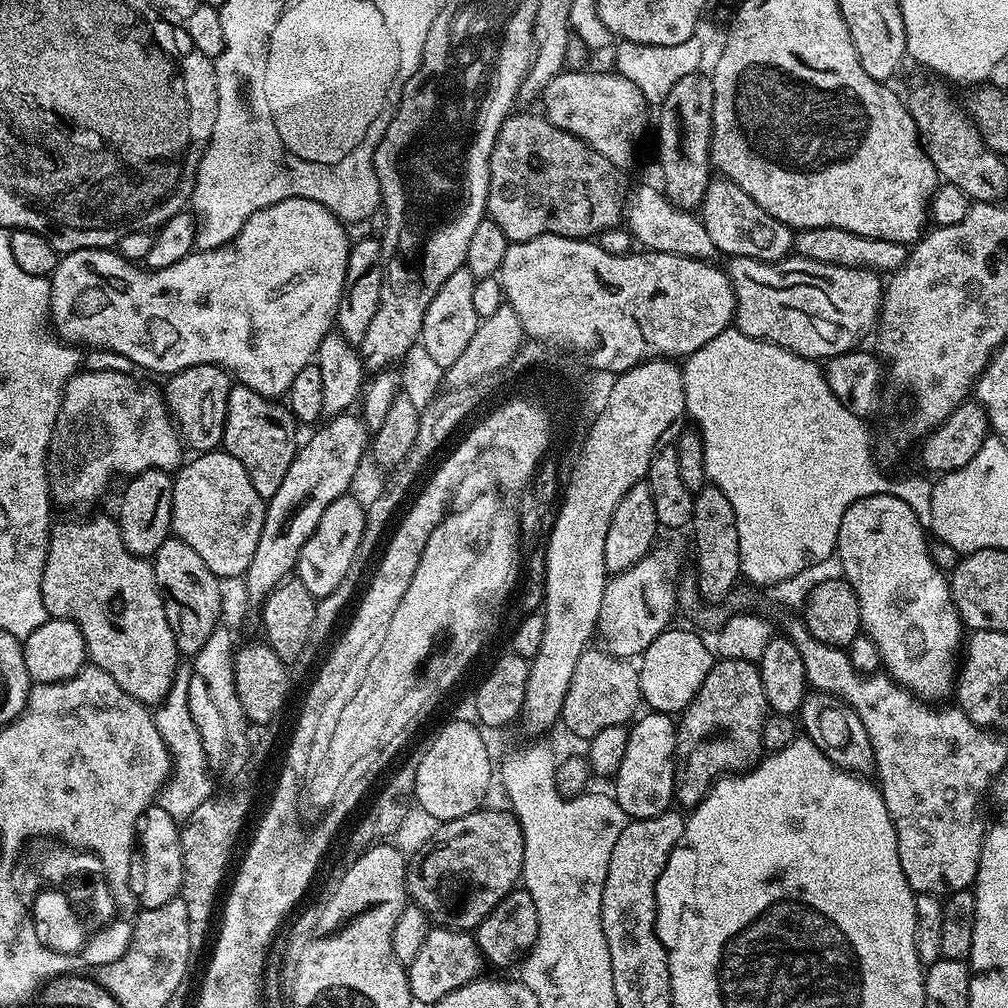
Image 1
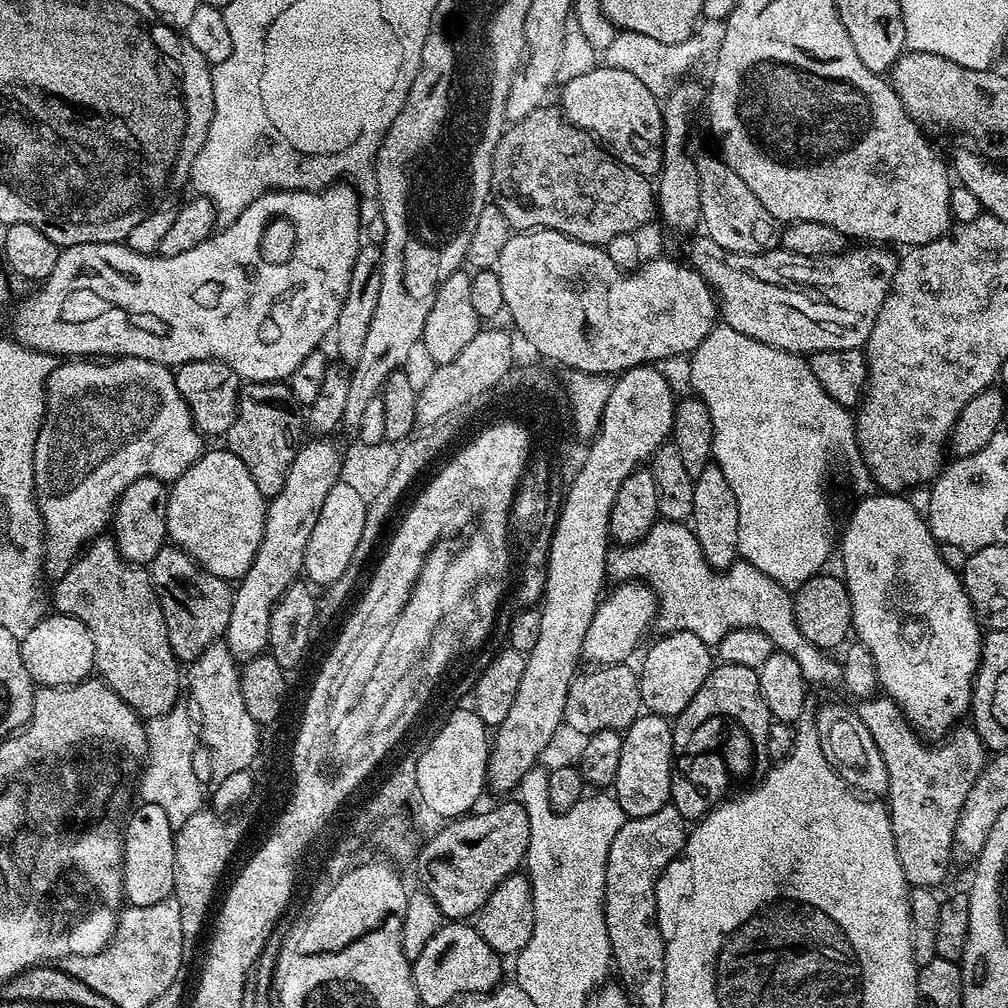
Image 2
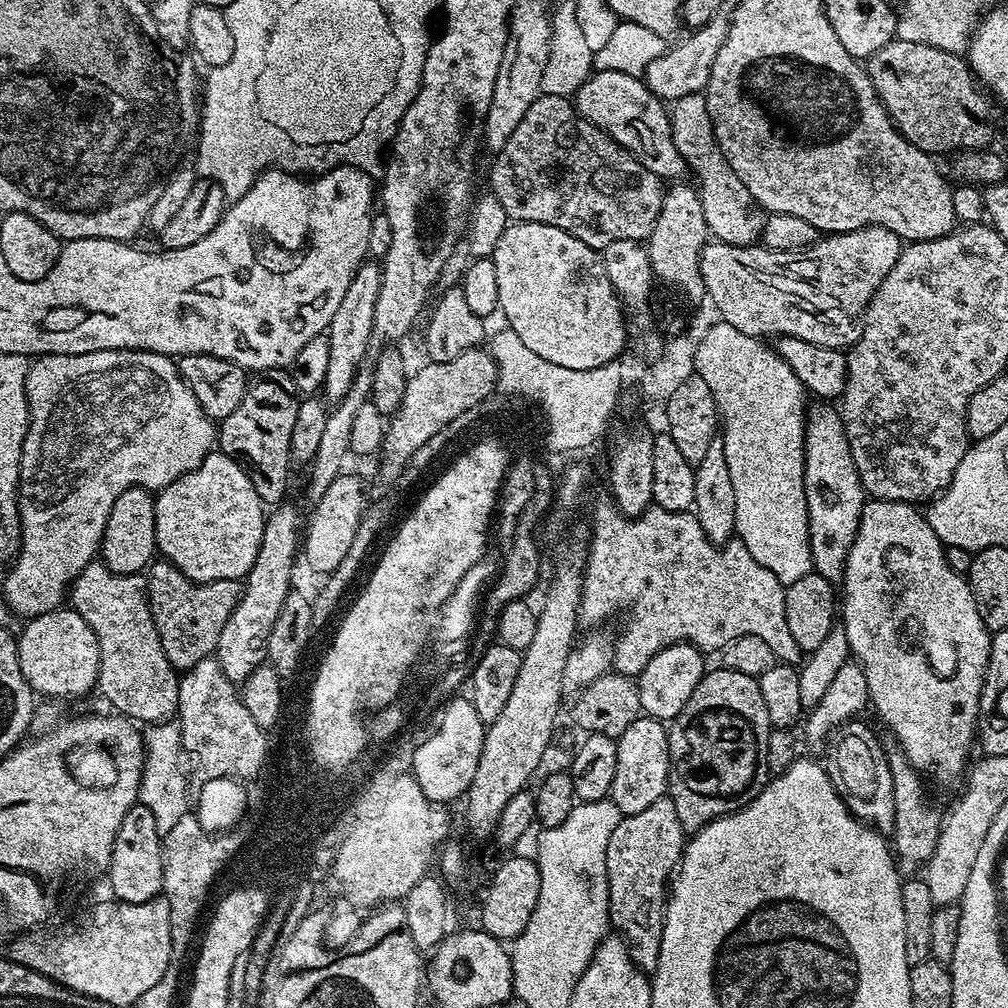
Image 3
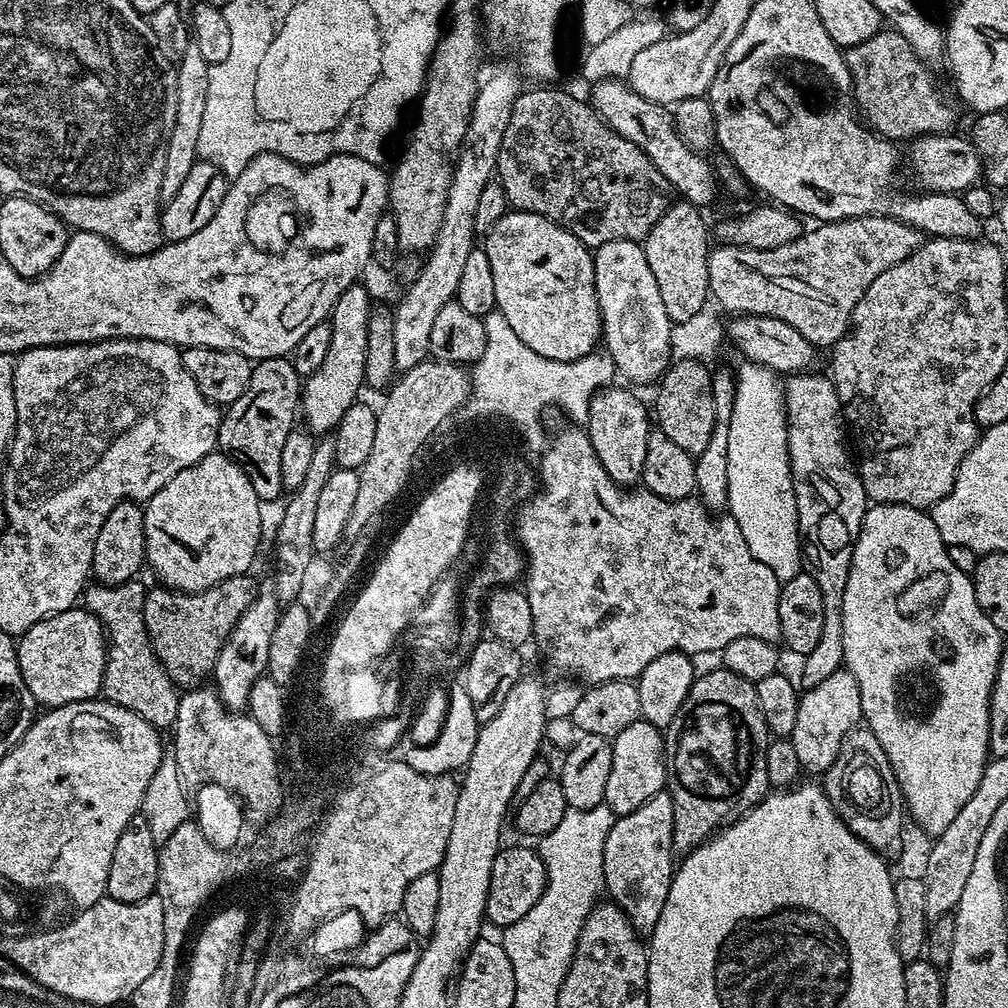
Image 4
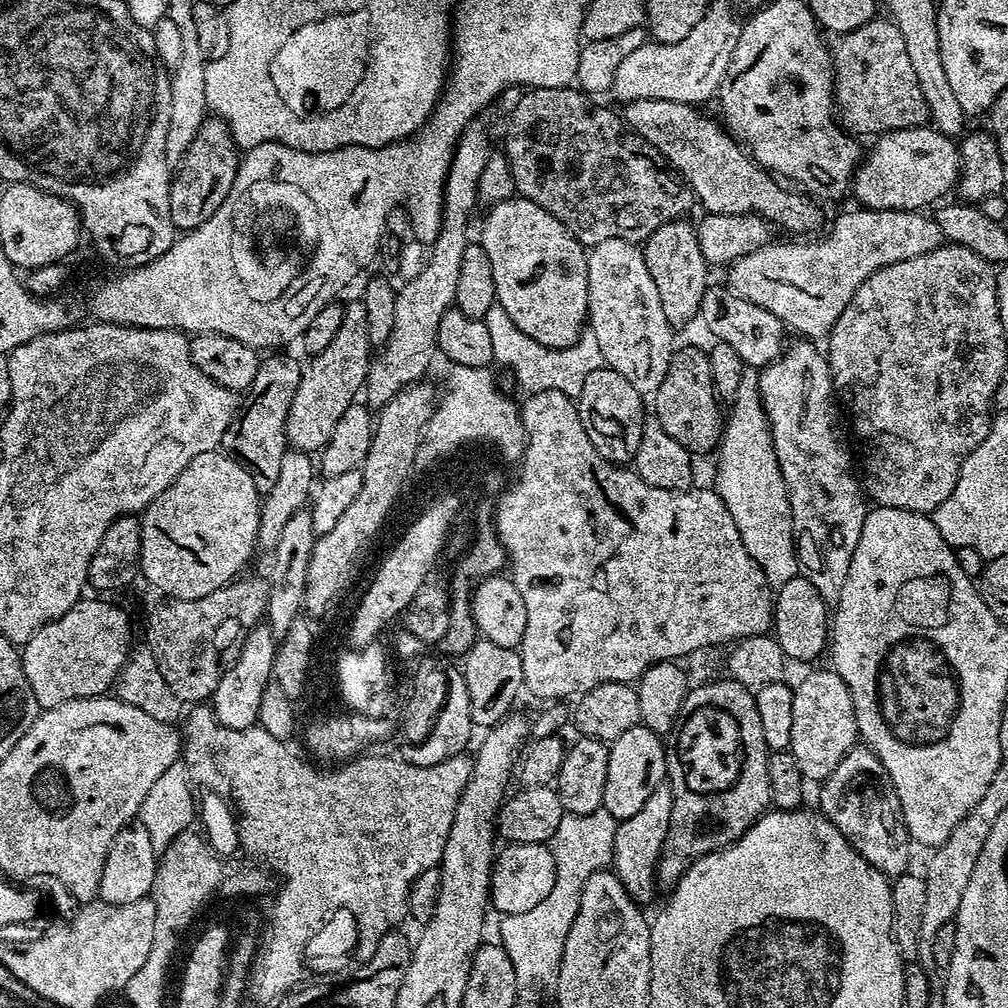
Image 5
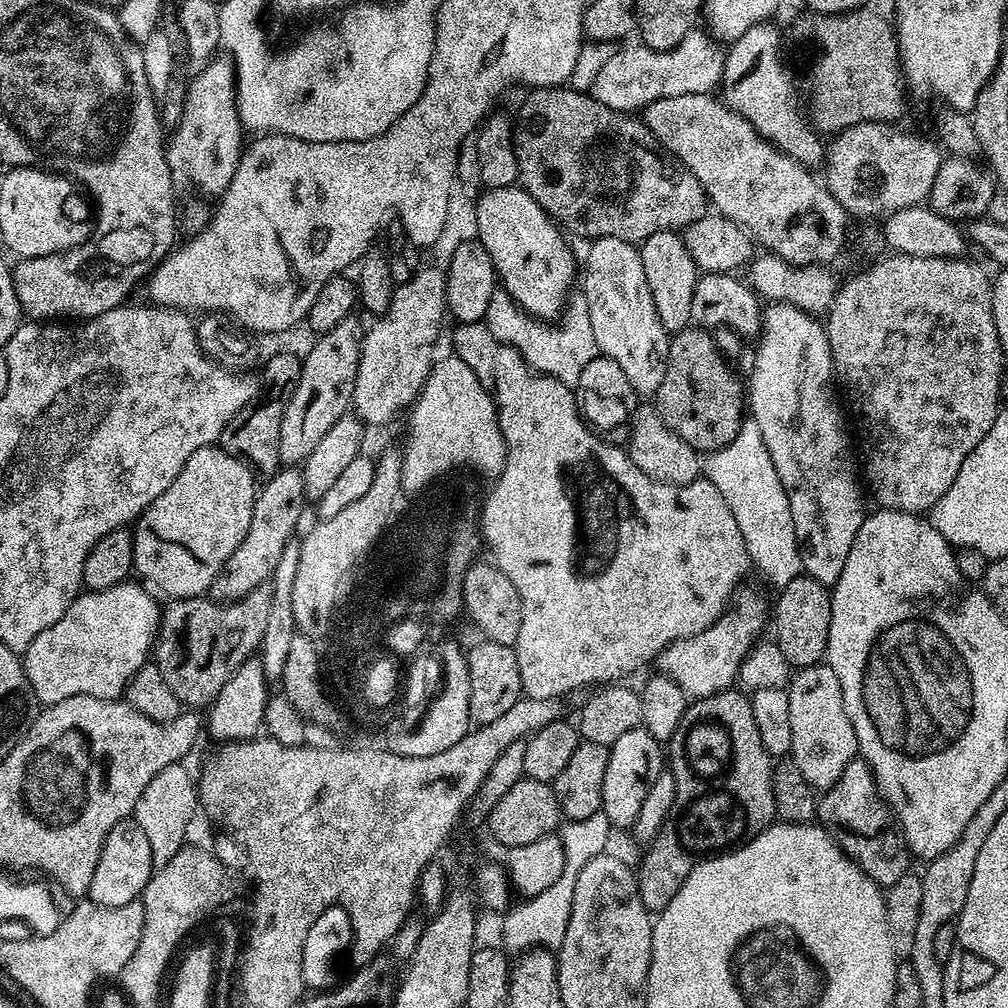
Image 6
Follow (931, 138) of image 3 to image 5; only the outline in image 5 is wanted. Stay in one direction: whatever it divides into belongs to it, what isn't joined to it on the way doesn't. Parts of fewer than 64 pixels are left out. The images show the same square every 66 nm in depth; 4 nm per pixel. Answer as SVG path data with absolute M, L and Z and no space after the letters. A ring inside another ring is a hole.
M873 18L849 32L841 32L835 37L836 45L830 48L830 63L834 77L834 108L838 113L838 123L853 137L874 138L881 132L902 130L923 125L928 120L928 107L922 98L910 54L906 54L906 42L902 30L891 19Z

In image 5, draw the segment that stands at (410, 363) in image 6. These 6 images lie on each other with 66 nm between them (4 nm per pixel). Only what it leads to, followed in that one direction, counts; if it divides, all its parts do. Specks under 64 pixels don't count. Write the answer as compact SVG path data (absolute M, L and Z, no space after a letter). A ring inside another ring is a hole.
M477 118L466 126L456 143L456 151L452 153L452 165L444 183L444 221L438 238L430 245L432 261L409 284L399 285L394 306L394 330L390 330L390 338L373 355L372 362L368 365L366 400L369 405L383 406L402 389L423 381L424 371L432 364L432 355L437 355L438 322L442 322L442 314L453 307L458 270L462 267L462 254L470 243L468 219L471 218L472 211L478 208L478 178L481 177L486 162L494 155L488 128L482 121L483 119Z

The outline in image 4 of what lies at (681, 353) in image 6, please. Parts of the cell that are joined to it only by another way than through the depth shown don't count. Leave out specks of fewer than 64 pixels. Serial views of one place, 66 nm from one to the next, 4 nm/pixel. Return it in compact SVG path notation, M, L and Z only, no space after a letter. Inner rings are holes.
M677 360L671 365L668 371L659 381L656 392L656 412L654 408L654 420L658 423L659 431L670 438L670 442L675 442L677 446L682 446L694 458L697 458L706 450L709 445L710 436L714 429L714 397L711 393L711 382L713 373L708 370L708 364L697 360Z

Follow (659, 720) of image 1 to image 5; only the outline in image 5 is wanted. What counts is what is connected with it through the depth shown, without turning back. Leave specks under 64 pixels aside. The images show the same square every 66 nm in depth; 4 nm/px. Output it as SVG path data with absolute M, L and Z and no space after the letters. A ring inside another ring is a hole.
M635 724L626 734L611 741L606 766L606 790L602 807L617 822L631 818L636 811L654 794L659 784L665 783L668 763L664 757L665 741L643 724Z

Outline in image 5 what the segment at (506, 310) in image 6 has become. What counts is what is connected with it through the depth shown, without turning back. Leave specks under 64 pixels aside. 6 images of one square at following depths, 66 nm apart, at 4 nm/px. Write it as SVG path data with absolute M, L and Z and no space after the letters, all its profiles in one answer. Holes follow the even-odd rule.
M500 305L491 307L484 315L483 322L490 333L490 344L494 349L493 361L512 369L517 382L526 390L525 393L556 389L567 396L579 397L587 375L605 365L598 341L591 332L581 333L570 347L556 349L545 347L524 334Z

